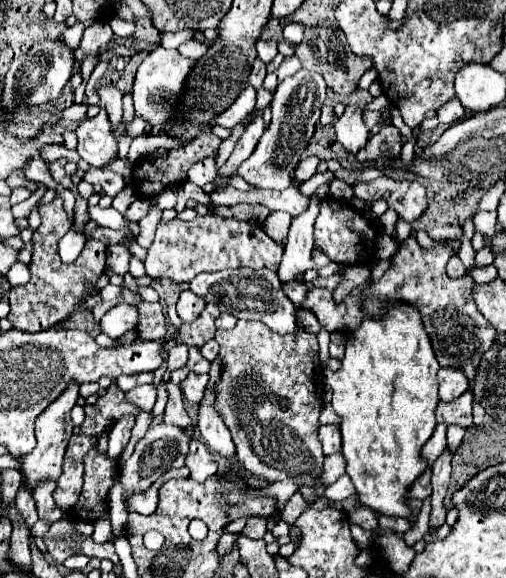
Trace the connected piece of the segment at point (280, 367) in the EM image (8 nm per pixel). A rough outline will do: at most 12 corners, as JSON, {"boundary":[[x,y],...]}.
{"boundary":[[215,334],[215,406],[257,478],[319,484],[317,336]]}

